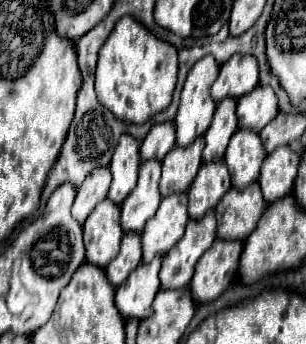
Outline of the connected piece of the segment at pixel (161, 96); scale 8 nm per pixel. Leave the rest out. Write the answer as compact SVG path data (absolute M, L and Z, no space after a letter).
M123 16L111 36L99 50L97 60L97 96L115 118L123 122L143 124L151 116L163 112L171 100L177 84L177 48L155 38L143 24L131 16Z

